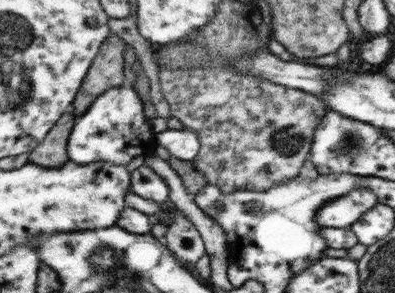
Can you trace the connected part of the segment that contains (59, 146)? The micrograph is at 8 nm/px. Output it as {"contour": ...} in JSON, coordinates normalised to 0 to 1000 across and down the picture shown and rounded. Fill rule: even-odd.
{"contour":[[[165,382],[165,399],[154,396],[154,427],[114,468],[114,488],[94,495],[81,509],[71,549],[122,573],[154,570],[170,560],[175,543],[172,481],[180,468],[182,440],[190,433],[195,403],[175,382]]]}

